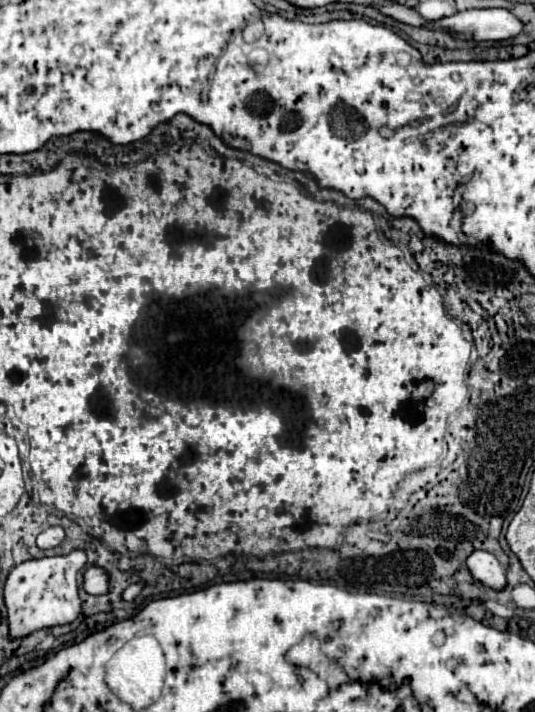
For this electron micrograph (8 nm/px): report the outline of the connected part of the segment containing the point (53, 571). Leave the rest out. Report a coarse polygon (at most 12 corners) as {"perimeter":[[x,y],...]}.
{"perimeter":[[86,552],[30,558],[4,584],[10,636],[70,624]]}

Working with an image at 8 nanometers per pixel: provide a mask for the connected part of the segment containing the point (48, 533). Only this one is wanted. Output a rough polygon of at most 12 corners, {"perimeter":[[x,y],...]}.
{"perimeter":[[60,526],[44,530],[38,536],[38,548],[58,546],[64,540]]}

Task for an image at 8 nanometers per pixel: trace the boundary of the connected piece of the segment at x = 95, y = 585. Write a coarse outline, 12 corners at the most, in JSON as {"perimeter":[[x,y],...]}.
{"perimeter":[[92,566],[84,572],[84,588],[91,595],[108,593],[109,575]]}

